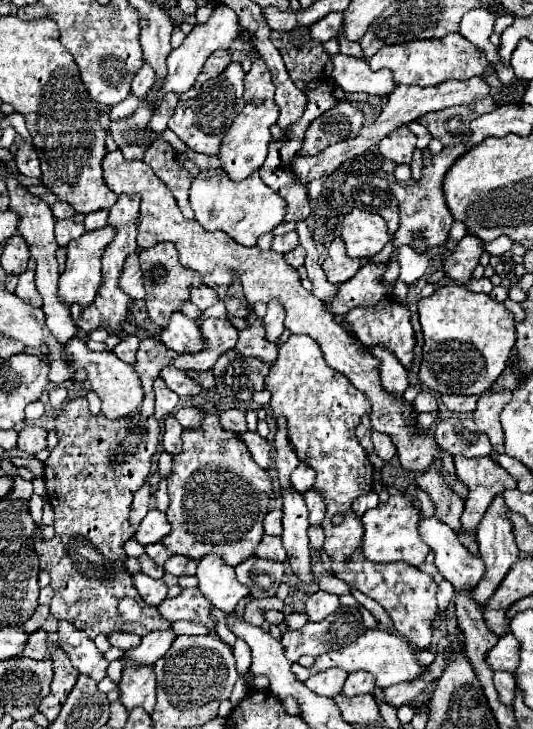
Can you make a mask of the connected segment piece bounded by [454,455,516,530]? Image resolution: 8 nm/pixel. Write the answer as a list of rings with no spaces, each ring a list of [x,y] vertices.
[[[456,455],[454,465],[456,475],[468,489],[460,523],[463,530],[475,530],[494,495],[514,489],[516,479],[490,457],[468,459],[464,455]]]

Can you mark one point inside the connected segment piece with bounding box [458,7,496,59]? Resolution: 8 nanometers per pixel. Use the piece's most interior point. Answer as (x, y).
(476, 25)

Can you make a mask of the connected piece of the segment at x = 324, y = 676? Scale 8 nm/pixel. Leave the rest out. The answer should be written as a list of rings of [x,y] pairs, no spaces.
[[[326,669],[320,671],[318,675],[312,675],[306,685],[316,693],[316,695],[324,695],[324,697],[336,697],[344,685],[344,679],[348,677],[348,673],[340,671],[340,669]]]

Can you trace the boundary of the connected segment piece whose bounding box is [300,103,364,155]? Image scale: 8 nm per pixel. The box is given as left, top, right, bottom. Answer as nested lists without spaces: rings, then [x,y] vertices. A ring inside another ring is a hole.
[[[338,103],[308,125],[300,155],[318,155],[328,145],[356,137],[362,121],[364,113],[358,107],[350,103]]]

